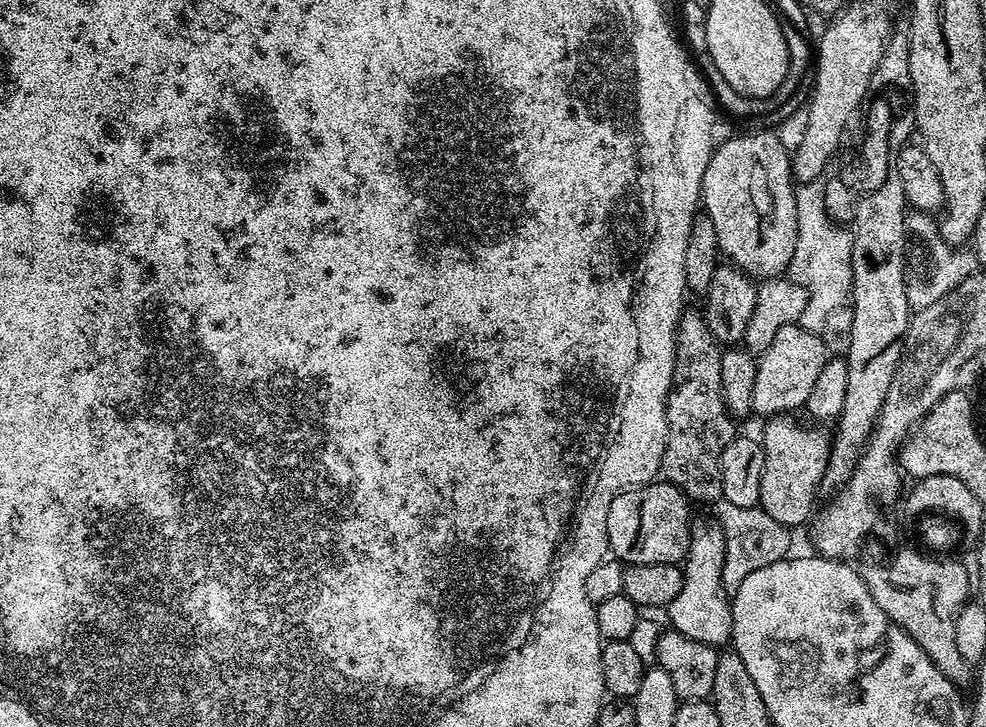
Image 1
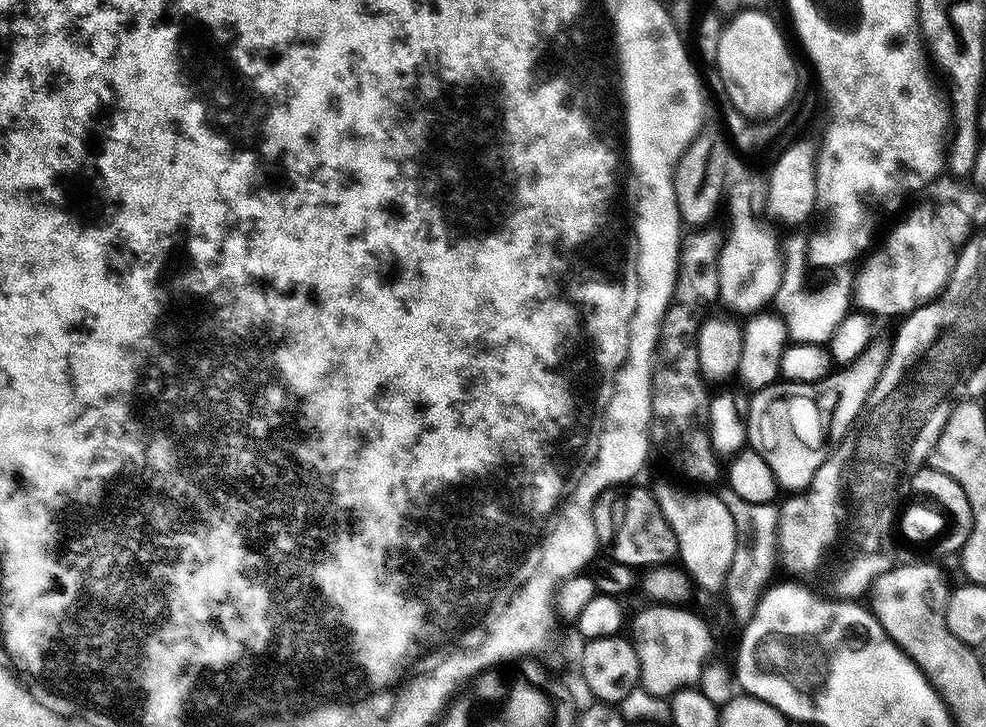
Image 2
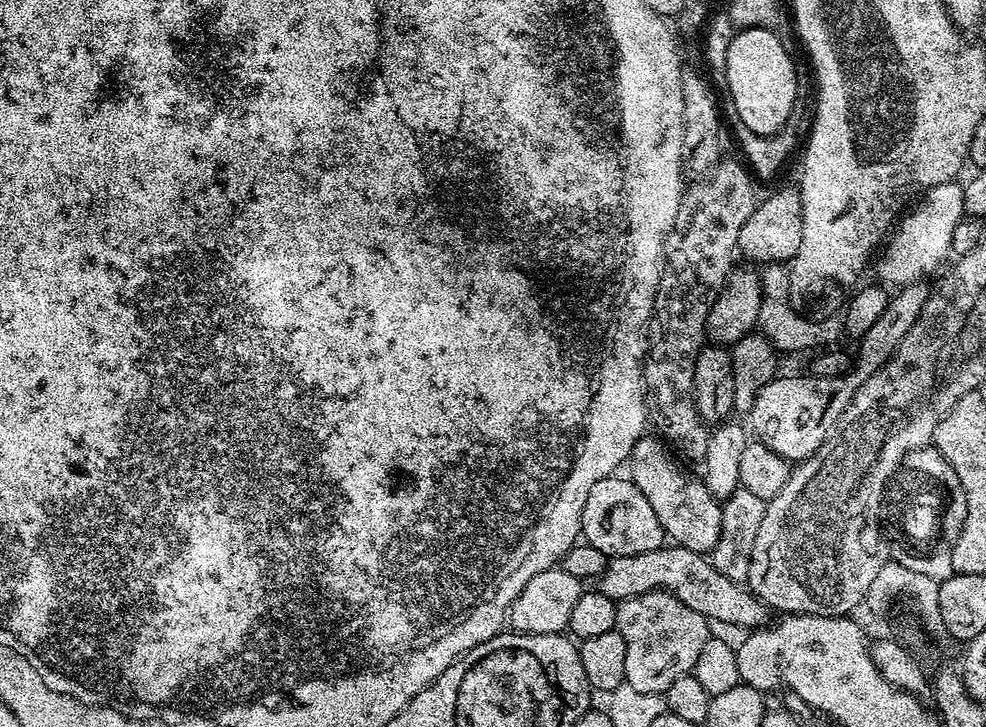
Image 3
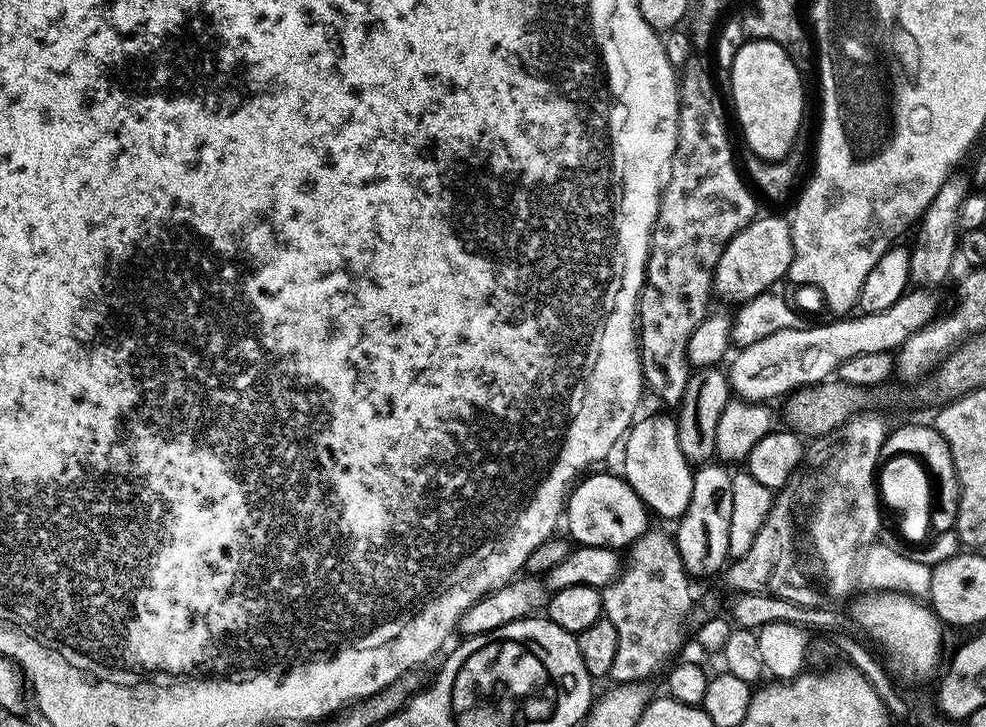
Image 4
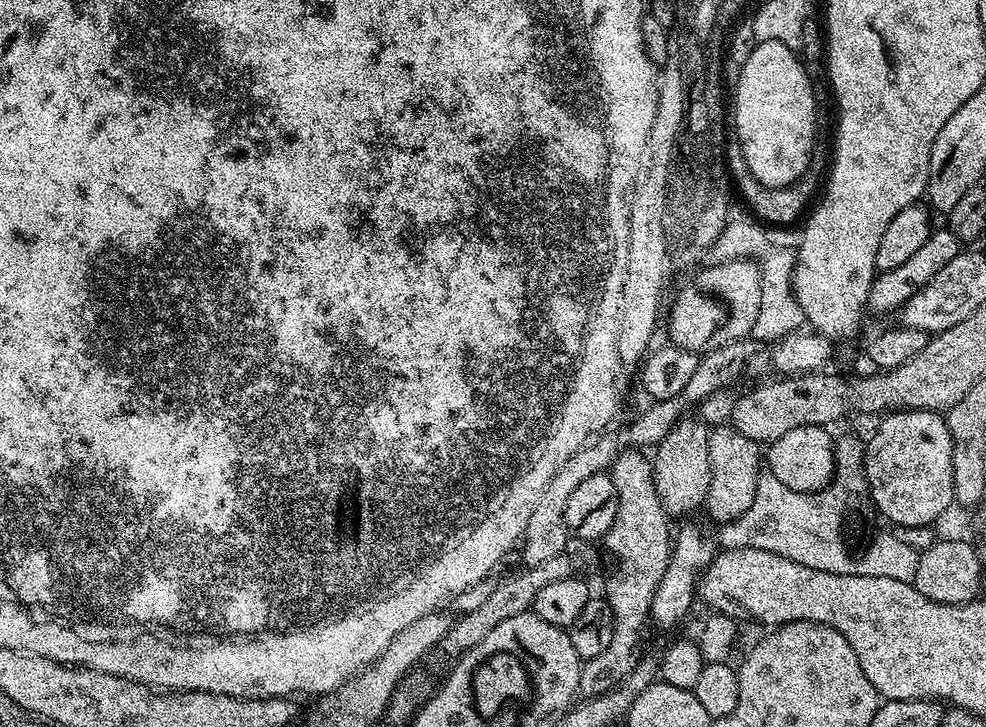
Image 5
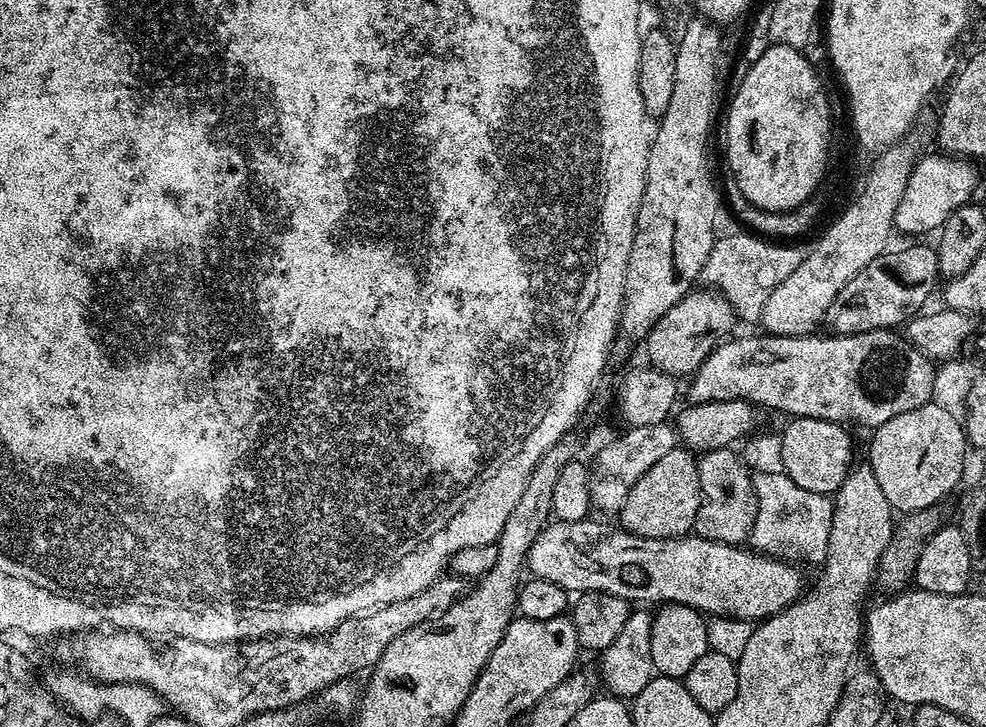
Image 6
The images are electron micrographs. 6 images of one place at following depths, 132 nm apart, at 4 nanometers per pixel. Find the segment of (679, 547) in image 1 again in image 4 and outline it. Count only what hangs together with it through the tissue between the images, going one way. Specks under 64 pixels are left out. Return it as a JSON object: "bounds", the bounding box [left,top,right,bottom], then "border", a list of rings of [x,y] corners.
{"bounds":[566,472,650,549],"border":[[[596,472],[593,476],[587,476],[569,491],[566,501],[566,524],[568,520],[569,532],[567,535],[573,541],[576,539],[577,545],[627,549],[650,528],[650,513],[642,498],[638,498],[638,494],[628,485],[623,475],[611,476],[608,472]]]}

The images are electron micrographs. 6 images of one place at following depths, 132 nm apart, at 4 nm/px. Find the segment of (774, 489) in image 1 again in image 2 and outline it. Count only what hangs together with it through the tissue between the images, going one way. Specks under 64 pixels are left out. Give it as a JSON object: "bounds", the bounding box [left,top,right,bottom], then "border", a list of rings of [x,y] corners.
{"bounds":[746,347,888,494],"border":[[[876,347],[864,348],[852,364],[843,365],[812,384],[777,382],[751,393],[746,413],[747,447],[762,454],[770,474],[774,474],[777,489],[785,488],[788,494],[803,492],[822,462],[826,462],[834,442],[843,440],[852,429],[888,360],[888,348]]]}

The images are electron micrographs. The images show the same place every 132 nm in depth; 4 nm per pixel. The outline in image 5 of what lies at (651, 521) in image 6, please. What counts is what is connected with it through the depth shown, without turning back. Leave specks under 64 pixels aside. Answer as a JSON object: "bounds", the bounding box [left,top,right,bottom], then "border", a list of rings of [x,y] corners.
{"bounds":[652,414,711,517],"border":[[[688,414],[672,427],[670,434],[666,434],[655,449],[652,460],[654,486],[669,517],[684,516],[705,503],[711,480],[710,452],[707,450],[709,431],[701,419]]]}

